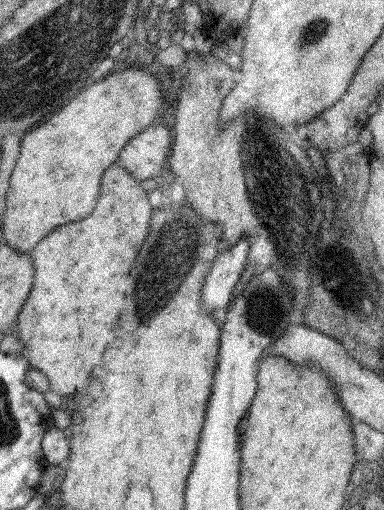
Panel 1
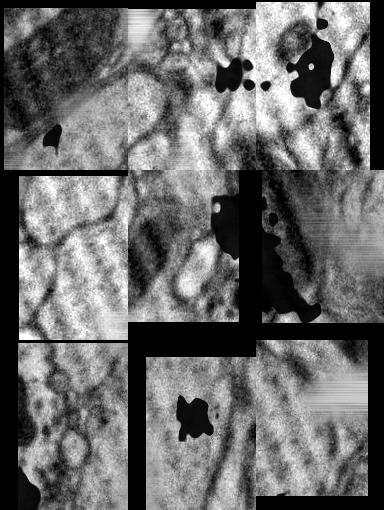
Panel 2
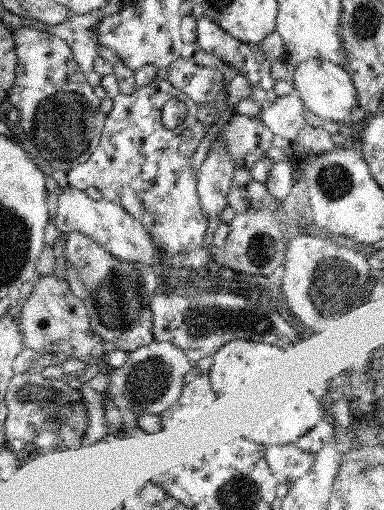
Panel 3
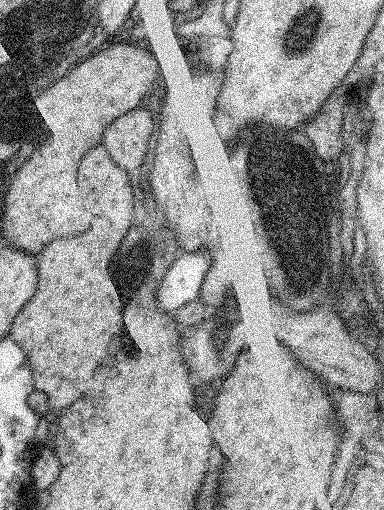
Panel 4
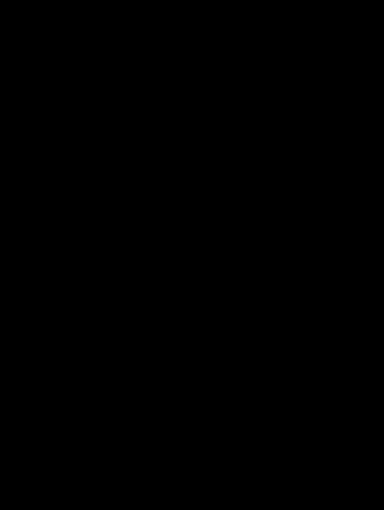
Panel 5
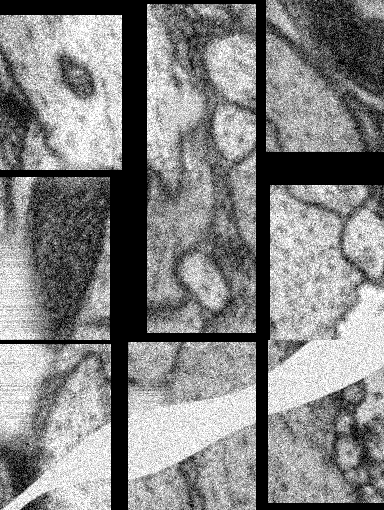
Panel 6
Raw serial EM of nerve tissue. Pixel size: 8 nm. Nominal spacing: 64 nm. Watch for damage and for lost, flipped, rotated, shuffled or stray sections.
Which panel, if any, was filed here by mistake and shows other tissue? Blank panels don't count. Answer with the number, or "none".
3

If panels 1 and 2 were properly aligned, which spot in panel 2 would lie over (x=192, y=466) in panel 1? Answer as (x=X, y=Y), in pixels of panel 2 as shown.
(x=209, y=483)

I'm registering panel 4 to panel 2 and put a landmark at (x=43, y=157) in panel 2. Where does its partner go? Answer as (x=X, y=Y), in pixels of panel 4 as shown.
(x=37, y=172)

